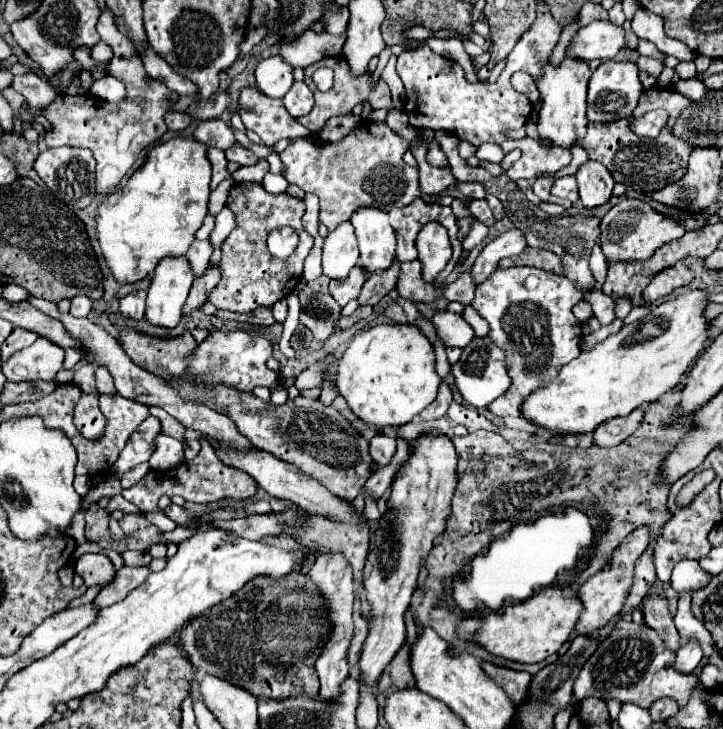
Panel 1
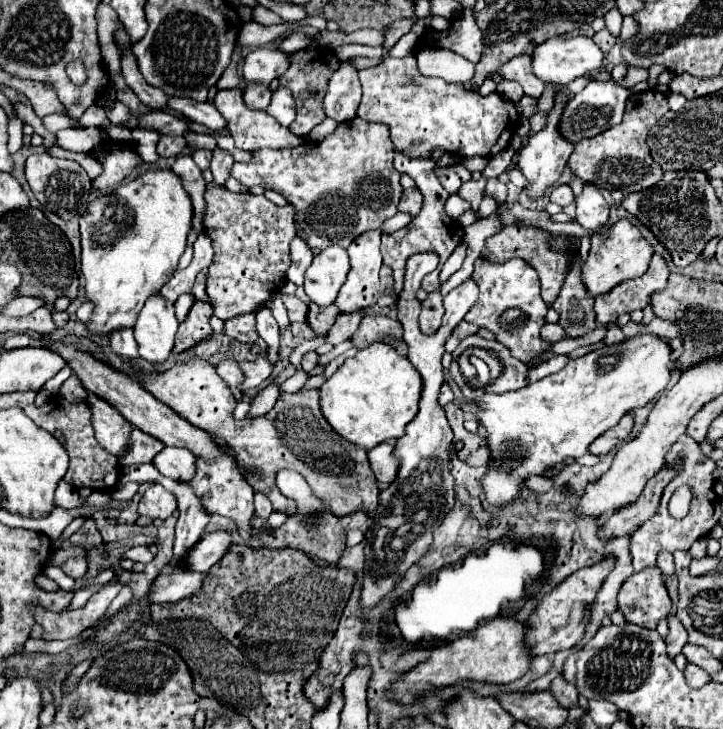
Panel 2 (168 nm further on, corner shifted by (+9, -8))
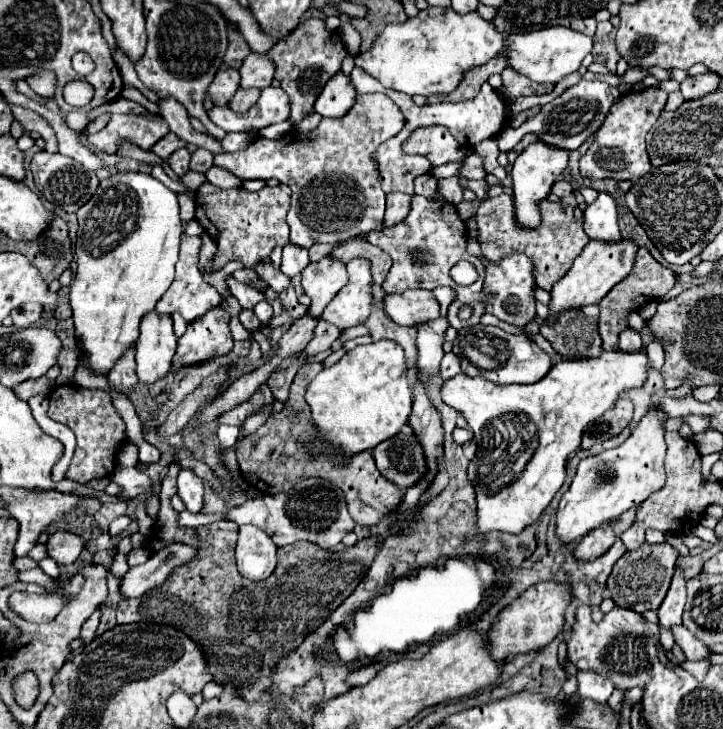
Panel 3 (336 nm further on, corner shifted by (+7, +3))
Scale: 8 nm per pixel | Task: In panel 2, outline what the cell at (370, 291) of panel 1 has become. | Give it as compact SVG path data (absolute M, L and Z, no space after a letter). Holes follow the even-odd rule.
M354 311L354 313L350 313L350 315L338 315L336 323L334 323L332 329L328 331L328 341L330 341L332 345L338 345L338 343L350 339L350 337L354 335L354 331L358 329L362 317L364 317L362 311Z

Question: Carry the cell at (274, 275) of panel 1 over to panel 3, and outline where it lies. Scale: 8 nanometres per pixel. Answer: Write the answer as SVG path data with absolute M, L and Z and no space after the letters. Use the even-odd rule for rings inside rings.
M204 182L196 192L196 220L212 236L218 246L214 266L220 270L226 262L238 260L246 268L254 268L264 260L274 246L288 244L286 212L290 208L290 188L284 184L264 186L260 192L248 192L244 188L222 190L210 182Z

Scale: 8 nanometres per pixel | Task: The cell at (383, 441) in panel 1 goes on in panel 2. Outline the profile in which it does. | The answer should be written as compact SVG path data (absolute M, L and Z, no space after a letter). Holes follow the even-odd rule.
M380 443L376 447L372 447L368 451L368 461L370 461L370 467L376 475L376 479L382 483L382 485L388 485L394 477L396 477L396 471L398 471L398 461L394 459L392 455L394 447L390 443Z

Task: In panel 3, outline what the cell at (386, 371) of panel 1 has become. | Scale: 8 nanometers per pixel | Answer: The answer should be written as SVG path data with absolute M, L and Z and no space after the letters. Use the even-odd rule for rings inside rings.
M392 340L356 346L308 384L306 404L312 412L316 436L324 438L328 452L336 448L344 456L354 456L356 452L372 450L400 432L412 410L404 350Z

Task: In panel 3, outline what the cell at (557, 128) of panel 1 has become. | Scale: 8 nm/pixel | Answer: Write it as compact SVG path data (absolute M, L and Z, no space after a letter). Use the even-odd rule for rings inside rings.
M532 142L516 158L510 176L514 180L514 208L516 208L516 224L520 228L536 228L540 224L542 216L540 216L538 206L550 194L552 184L564 172L566 164L568 164L568 152L566 150L558 150L558 148L546 146L542 142Z

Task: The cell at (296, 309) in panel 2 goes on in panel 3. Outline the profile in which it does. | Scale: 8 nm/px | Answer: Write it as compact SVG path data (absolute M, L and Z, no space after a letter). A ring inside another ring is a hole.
M260 262L256 264L256 274L270 286L274 288L276 292L282 292L286 286L290 286L290 278L280 274L280 270L276 270L272 264L266 264L266 262Z

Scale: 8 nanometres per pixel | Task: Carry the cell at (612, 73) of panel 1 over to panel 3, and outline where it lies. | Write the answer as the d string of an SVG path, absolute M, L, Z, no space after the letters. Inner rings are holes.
M580 80L576 86L568 88L562 96L558 96L558 98L554 98L552 102L544 104L544 106L540 108L540 112L538 112L534 118L526 120L520 128L506 128L506 130L502 130L500 136L498 136L498 148L500 148L500 152L510 152L510 150L520 142L520 138L522 138L526 132L532 132L532 134L538 136L540 142L544 142L544 144L548 144L548 146L572 152L572 150L576 150L592 132L596 132L596 130L602 126L602 122L604 122L604 118L606 118L610 106L612 106L618 98L620 98L618 88L614 88L614 86L606 84L606 82L600 82L600 80Z

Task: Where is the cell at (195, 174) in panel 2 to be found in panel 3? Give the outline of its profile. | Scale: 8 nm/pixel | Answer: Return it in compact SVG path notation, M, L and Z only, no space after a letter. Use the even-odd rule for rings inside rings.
M186 148L176 150L176 152L168 158L170 168L172 168L178 176L184 176L184 174L188 172L188 162L190 162L190 152L188 152Z

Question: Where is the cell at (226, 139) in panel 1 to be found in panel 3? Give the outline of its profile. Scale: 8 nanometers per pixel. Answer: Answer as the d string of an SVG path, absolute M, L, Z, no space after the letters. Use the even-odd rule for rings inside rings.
M198 148L192 158L190 158L190 170L194 172L206 172L210 166L212 166L212 152L204 150L204 148Z

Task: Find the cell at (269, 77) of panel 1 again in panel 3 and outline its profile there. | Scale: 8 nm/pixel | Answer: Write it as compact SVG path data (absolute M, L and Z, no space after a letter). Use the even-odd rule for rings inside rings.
M238 88L238 92L234 94L234 98L228 102L228 108L232 108L234 112L248 112L250 106L258 100L260 90L242 90Z

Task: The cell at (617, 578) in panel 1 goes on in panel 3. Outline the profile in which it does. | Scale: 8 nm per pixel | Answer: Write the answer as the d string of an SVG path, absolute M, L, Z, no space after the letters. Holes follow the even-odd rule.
M550 580L530 586L524 594L520 594L516 600L512 600L502 612L498 612L496 622L486 632L488 644L490 644L490 656L494 656L496 662L504 662L510 656L516 654L528 654L544 648L550 644L558 632L562 632L564 626L564 610L570 604L572 596L566 590L566 586Z

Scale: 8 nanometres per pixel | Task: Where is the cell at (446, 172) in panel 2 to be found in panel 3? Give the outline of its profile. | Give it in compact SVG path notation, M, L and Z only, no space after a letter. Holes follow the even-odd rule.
M468 156L462 170L460 170L462 176L466 178L472 178L472 180L484 180L486 178L486 170L484 170L484 164L482 164L482 158L480 156Z

